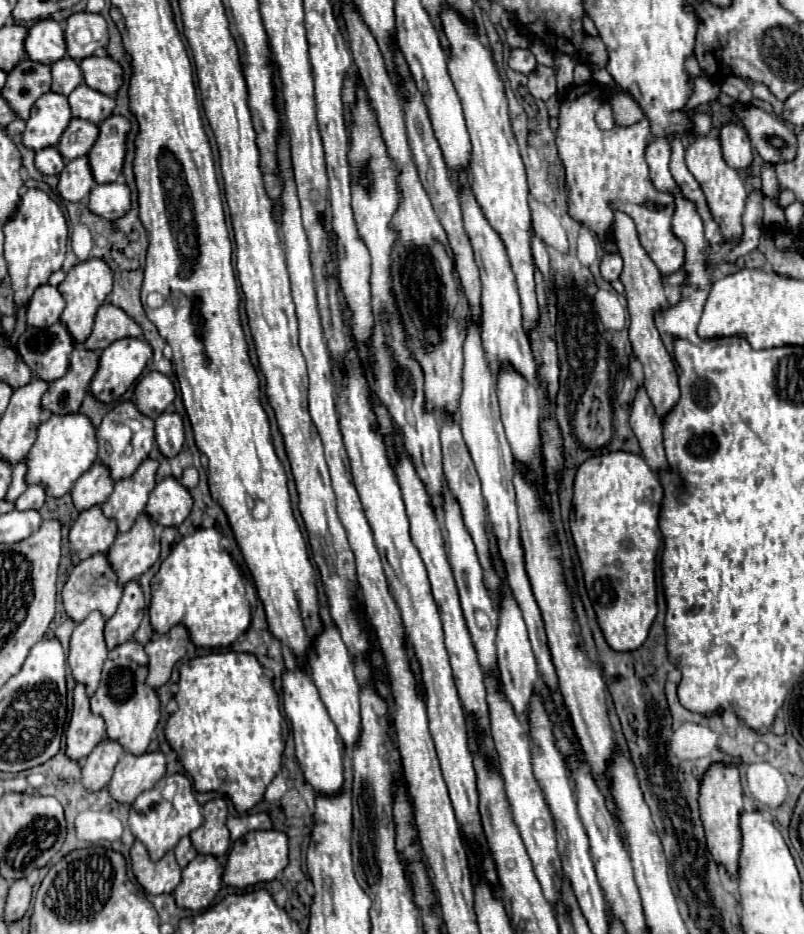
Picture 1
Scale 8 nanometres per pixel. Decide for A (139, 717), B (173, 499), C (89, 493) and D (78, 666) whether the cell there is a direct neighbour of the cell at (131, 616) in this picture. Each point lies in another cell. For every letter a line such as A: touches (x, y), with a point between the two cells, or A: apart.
A: touches (120, 643)
B: apart
C: apart
D: touches (103, 636)

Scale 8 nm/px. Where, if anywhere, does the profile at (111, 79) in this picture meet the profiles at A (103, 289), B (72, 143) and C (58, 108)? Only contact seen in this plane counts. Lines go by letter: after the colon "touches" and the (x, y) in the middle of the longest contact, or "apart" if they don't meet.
A: apart
B: apart
C: apart

